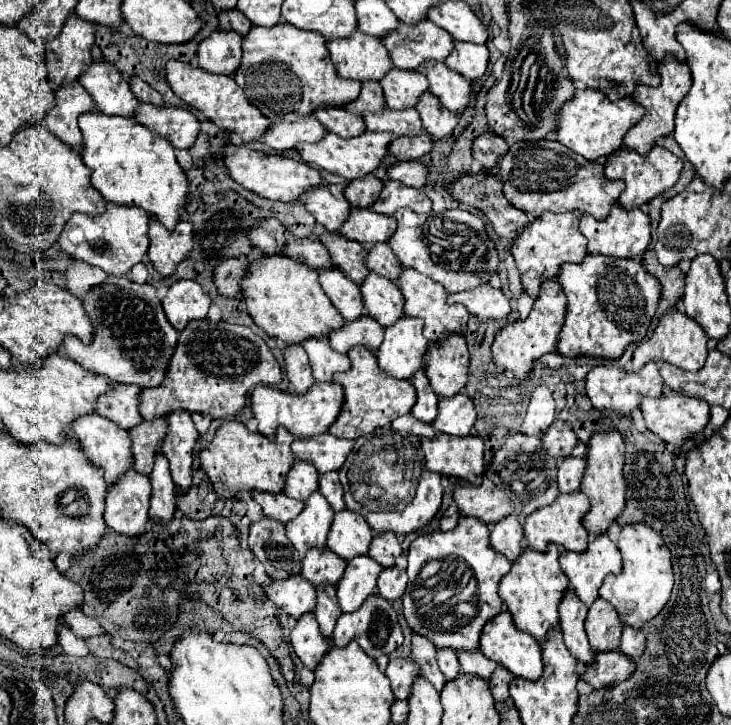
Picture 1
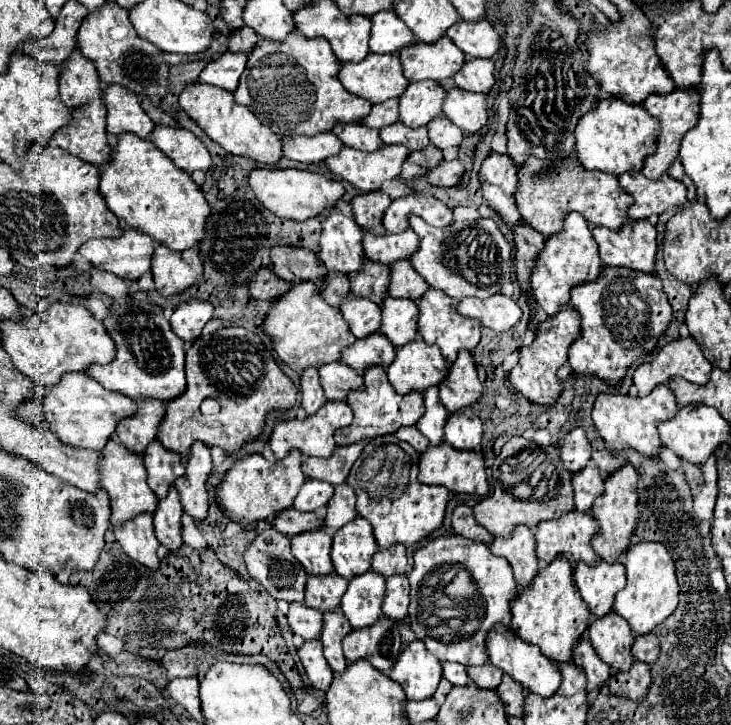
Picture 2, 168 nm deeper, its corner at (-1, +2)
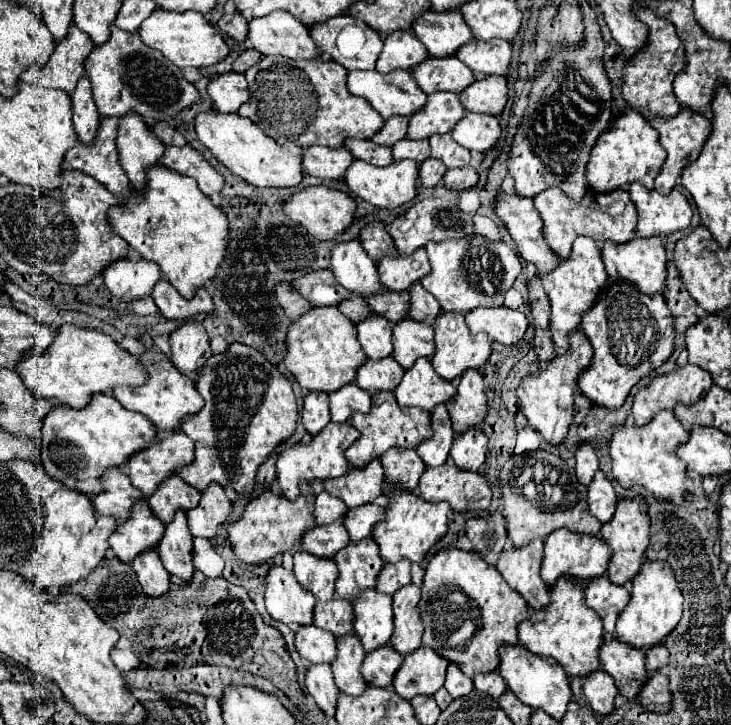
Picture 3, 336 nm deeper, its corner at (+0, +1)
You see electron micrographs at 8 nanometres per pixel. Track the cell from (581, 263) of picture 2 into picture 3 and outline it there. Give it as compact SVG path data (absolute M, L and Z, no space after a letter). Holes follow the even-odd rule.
M586 235L576 237L570 257L560 259L558 267L552 269L548 275L544 275L544 287L546 287L546 295L550 299L550 307L552 307L548 329L552 333L552 341L554 341L556 349L560 353L568 349L568 341L566 341L568 331L578 329L582 313L592 307L592 303L604 293L606 285L608 285L608 273L604 271L600 249L598 249L596 241Z

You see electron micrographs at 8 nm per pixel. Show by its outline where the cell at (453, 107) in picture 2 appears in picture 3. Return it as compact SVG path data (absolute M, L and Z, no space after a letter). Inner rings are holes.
M466 111L460 123L452 129L452 137L470 151L488 151L500 137L500 125L494 115Z

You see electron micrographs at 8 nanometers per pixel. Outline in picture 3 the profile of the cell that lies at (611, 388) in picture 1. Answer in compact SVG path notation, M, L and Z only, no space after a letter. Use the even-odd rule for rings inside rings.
M658 411L650 423L644 427L638 425L616 425L612 427L612 439L608 441L610 459L612 459L612 473L622 487L630 487L632 483L644 485L648 491L654 493L656 499L672 499L674 503L682 503L688 489L684 487L686 465L682 459L676 457L676 445L688 437L688 431L676 419L672 411Z

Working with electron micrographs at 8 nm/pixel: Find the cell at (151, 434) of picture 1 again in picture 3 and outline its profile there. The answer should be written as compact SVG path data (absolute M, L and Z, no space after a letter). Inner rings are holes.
M168 475L156 491L148 497L150 509L156 513L156 517L164 523L168 523L176 509L188 511L190 507L196 507L200 501L200 491L190 487L184 479L178 475Z

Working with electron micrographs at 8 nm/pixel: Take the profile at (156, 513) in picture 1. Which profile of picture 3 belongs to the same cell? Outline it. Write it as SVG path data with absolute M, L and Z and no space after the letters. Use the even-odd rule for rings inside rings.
M176 511L174 519L164 527L164 535L158 543L158 555L168 573L178 575L184 581L192 577L192 535L188 531L184 511Z

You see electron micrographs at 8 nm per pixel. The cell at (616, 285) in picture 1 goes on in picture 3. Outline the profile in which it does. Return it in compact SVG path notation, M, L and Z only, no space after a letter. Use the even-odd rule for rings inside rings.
M626 281L608 285L608 289L594 303L594 307L582 315L580 329L586 333L590 345L594 349L594 357L592 357L590 365L586 369L582 369L582 373L578 377L578 387L592 403L600 403L600 405L606 405L612 409L620 407L626 401L632 385L640 377L648 375L654 367L660 367L674 351L674 319L672 319L672 313L668 311L666 299L662 295L644 297L636 289L636 285L626 283Z

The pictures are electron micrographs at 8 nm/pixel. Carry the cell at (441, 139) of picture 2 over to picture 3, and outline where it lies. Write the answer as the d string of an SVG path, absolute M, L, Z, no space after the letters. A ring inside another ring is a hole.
M450 133L442 135L432 135L430 137L430 147L432 147L432 157L440 159L446 163L448 169L454 167L464 167L470 163L470 151L466 147L460 147Z

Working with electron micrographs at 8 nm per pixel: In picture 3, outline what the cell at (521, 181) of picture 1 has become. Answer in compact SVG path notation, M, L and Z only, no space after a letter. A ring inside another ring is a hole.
M550 187L534 197L534 207L544 221L542 227L544 241L552 247L552 251L558 257L570 255L572 241L576 239L576 235L588 235L594 241L612 239L614 243L626 243L628 239L636 237L634 229L636 229L638 213L630 195L624 189L614 189L610 193L598 193L594 189L588 189L580 201L574 201L558 187Z

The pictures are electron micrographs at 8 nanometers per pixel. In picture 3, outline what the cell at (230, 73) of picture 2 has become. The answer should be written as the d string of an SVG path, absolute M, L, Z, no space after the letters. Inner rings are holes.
M228 71L212 77L208 83L208 95L218 111L238 111L242 103L248 101L248 85L244 73Z

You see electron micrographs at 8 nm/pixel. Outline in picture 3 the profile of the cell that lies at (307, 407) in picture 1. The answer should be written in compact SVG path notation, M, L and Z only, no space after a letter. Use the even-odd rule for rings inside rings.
M330 421L320 433L316 433L310 443L294 443L292 447L284 449L276 457L276 473L278 473L278 483L288 499L296 499L298 495L298 481L314 481L314 479L328 479L328 477L340 477L344 471L348 471L348 461L344 457L344 449L350 447L358 439L358 431L352 427L350 421L344 423L334 423Z

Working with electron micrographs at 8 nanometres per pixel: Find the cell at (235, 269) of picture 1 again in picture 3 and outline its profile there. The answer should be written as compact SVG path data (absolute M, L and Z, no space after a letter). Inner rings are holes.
M278 283L274 295L276 295L276 301L280 303L280 307L284 309L288 319L296 319L300 313L304 313L304 311L308 311L308 307L312 307L304 297L300 297L292 289L290 283Z

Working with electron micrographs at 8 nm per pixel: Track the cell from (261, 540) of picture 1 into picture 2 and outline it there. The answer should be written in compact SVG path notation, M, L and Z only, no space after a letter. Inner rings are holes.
M275 528L261 530L257 534L257 538L253 540L253 546L249 546L245 552L245 564L247 564L249 576L253 580L257 580L275 600L303 602L307 574L303 570L303 566L293 558L291 544L279 530L275 530Z

